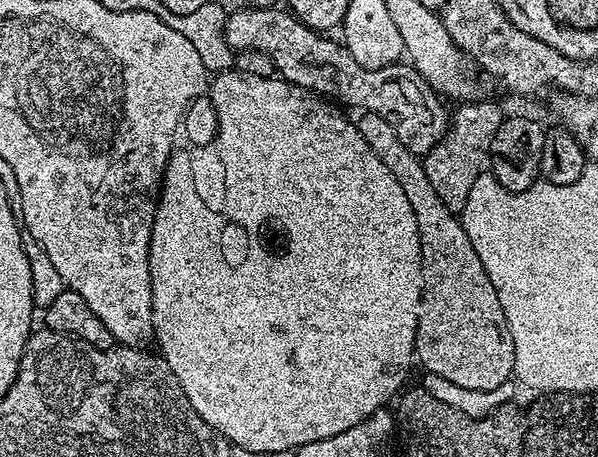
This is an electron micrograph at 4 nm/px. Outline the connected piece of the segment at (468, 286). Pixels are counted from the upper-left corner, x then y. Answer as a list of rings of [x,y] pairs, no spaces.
[[[396,138],[377,139],[375,151],[403,187],[409,203],[415,203],[416,216],[421,220],[422,236],[425,251],[425,305],[421,313],[420,337],[415,341],[415,361],[422,365],[425,373],[443,375],[443,379],[451,379],[451,383],[459,383],[459,387],[471,387],[473,391],[491,391],[501,389],[505,380],[513,377],[515,363],[515,347],[511,339],[511,331],[507,325],[507,315],[503,315],[503,307],[499,307],[499,295],[495,295],[495,287],[491,287],[491,279],[479,259],[475,255],[475,247],[471,247],[471,239],[467,239],[467,231],[463,231],[458,214],[449,216],[444,205],[434,197],[425,174],[405,149],[397,143]]]

